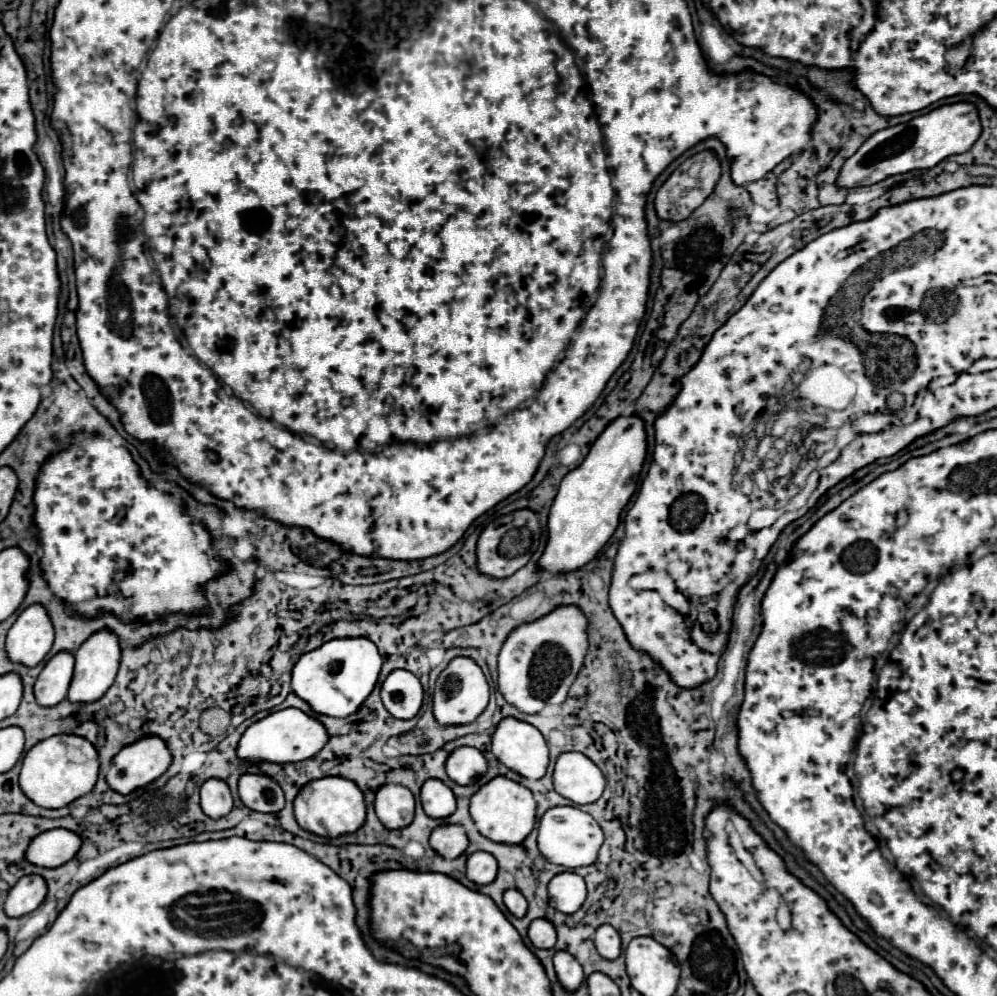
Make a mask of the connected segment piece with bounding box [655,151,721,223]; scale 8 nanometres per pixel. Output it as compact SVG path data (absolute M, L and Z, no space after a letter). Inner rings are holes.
M701 151L693 157L689 157L687 161L683 161L671 175L669 179L659 187L657 195L655 195L655 213L659 219L665 219L665 221L683 221L687 219L715 189L715 183L721 175L721 169L719 169L719 161L715 157L713 151ZM695 163L701 163L701 169L697 175L689 175L689 169L695 165Z

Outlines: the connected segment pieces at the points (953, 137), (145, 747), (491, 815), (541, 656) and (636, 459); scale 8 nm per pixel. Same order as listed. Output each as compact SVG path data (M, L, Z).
M953 103L937 107L925 115L911 119L905 125L895 125L871 135L857 149L857 153L843 163L835 185L841 189L869 187L893 175L903 175L915 169L931 169L951 155L965 153L979 135L981 123L973 103Z
M143 737L113 757L107 771L107 785L115 793L129 795L159 779L169 765L171 753L165 749L165 743L159 737Z
M495 777L471 797L471 817L479 833L495 843L505 843L505 845L519 845L533 831L537 821L535 807L537 805L533 793L507 777Z
M573 605L565 609L555 609L553 613L517 627L505 641L499 653L499 691L509 705L513 705L521 713L539 713L545 705L561 705L567 697L571 683L575 681L583 659L587 653L587 637L585 637L585 617L573 609Z
M617 417L593 443L585 461L569 471L557 491L547 521L547 545L537 561L541 573L569 573L587 565L611 539L619 525L619 515L631 495L645 461L647 439L637 417Z

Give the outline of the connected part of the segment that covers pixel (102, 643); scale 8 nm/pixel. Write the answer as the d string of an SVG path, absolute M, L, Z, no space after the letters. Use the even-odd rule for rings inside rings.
M99 631L93 637L89 637L89 641L85 641L81 645L81 649L77 649L77 653L75 653L75 683L71 679L67 699L71 703L99 701L115 681L115 675L119 669L119 659L121 659L119 639L111 631Z

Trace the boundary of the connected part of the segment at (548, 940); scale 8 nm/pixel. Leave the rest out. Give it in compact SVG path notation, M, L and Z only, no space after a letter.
M533 921L529 925L529 941L539 949L553 949L557 935L553 933L553 925L549 921Z

